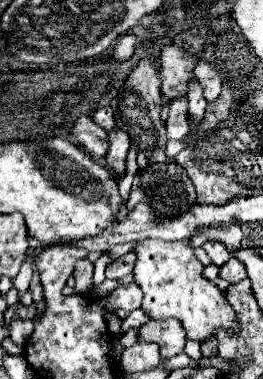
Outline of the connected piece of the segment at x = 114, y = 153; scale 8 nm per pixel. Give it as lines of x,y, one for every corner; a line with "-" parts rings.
122,130
110,132
110,152
106,156
106,162
110,164
110,168
114,168
116,174
122,174
126,168
124,160
126,160
128,148
130,148
130,138
126,132

